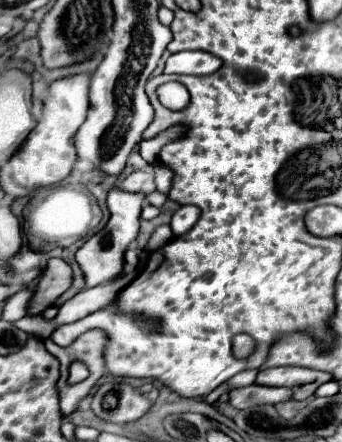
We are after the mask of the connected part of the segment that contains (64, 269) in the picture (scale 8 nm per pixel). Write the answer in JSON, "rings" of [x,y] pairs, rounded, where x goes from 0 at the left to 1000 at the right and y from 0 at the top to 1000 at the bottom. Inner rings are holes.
{"rings":[[[146,586],[117,631],[117,645],[88,681],[82,713],[117,713],[129,699],[140,699],[205,649],[205,640],[211,640],[205,600],[187,586]]]}

